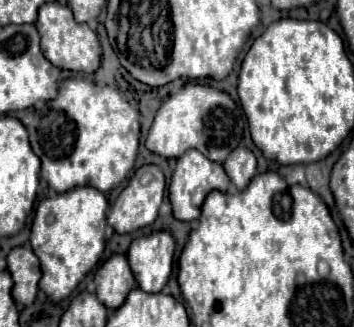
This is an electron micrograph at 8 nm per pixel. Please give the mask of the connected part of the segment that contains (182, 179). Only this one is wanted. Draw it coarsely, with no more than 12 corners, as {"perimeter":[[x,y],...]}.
{"perimeter":[[189,149],[169,185],[173,215],[195,221],[207,193],[229,189],[223,165]]}

